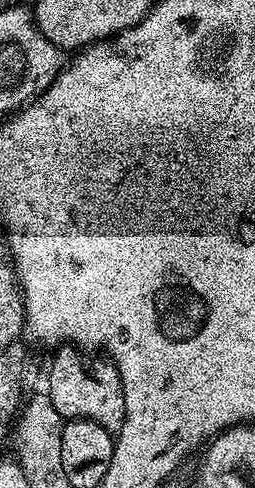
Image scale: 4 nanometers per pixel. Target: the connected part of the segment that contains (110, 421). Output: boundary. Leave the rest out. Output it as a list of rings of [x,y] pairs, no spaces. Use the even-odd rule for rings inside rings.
[[[74,344],[59,345],[53,352],[56,353],[48,364],[46,393],[62,420],[93,420],[113,434],[125,431],[128,403],[122,390],[122,378],[111,359]]]

